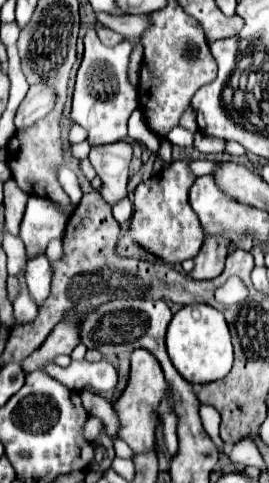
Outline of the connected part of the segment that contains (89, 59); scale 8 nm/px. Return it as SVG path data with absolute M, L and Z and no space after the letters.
M94 29L84 37L84 59L76 75L74 101L72 101L72 121L88 129L88 139L92 145L114 143L126 137L126 123L134 109L138 109L138 93L128 83L128 59L130 43L122 41L114 47L100 43Z

